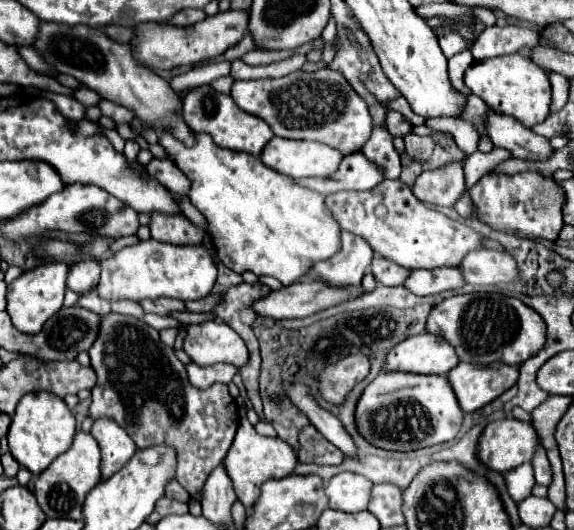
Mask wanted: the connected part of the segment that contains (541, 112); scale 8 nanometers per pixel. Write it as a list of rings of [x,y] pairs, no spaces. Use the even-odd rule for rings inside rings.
[[[508,54],[474,62],[464,74],[464,84],[470,88],[472,94],[480,96],[492,110],[496,110],[498,114],[512,116],[528,128],[532,128],[538,122],[544,122],[544,118],[550,114],[548,74],[538,64],[534,64],[528,58],[522,58],[520,54]]]

